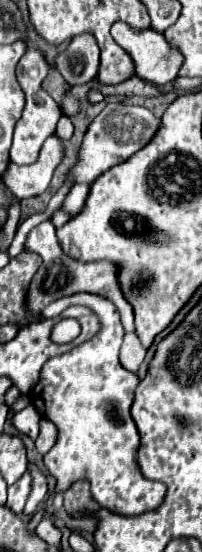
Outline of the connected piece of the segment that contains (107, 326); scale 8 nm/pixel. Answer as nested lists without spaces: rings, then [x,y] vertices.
[[[72,294],[46,306],[42,318],[56,318],[72,304],[88,306],[100,320],[100,332],[74,350],[50,358],[40,370],[40,380],[30,390],[30,402],[40,416],[48,418],[58,428],[58,440],[52,450],[44,454],[44,464],[58,480],[56,492],[62,492],[62,478],[88,478],[98,506],[126,516],[142,514],[160,506],[166,486],[144,478],[136,462],[140,436],[130,416],[130,406],[140,378],[138,374],[124,370],[118,362],[118,350],[124,336],[120,314],[114,304],[102,296]]]

